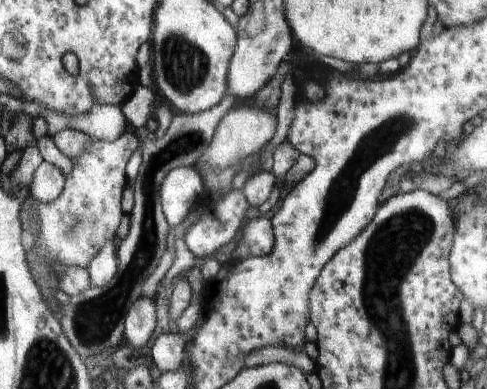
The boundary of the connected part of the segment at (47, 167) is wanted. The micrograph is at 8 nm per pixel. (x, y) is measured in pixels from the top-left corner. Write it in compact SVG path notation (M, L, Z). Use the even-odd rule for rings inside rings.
M44 161L35 174L33 198L38 202L56 202L64 194L67 176L60 166Z

